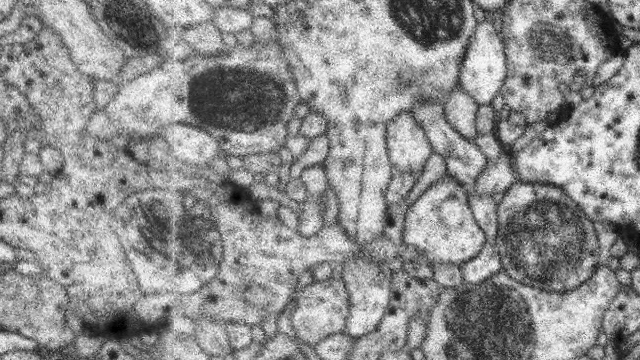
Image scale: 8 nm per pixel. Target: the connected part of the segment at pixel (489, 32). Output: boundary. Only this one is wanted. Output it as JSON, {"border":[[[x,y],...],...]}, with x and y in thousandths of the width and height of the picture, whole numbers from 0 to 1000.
{"border":[[[753,58],[738,103],[728,161],[719,194],[719,236],[745,281],[748,294],[766,292],[781,261],[794,214],[794,156],[780,89],[767,61]]]}

